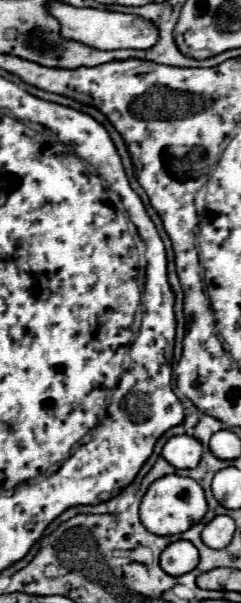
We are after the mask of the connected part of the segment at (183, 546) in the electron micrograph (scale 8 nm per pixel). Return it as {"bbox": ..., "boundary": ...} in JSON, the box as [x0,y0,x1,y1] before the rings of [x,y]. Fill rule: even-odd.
{"bbox":[159,540,199,576],"boundary":[[[177,540],[177,542],[171,542],[163,552],[161,552],[161,558],[159,558],[159,564],[161,568],[171,574],[171,576],[181,576],[181,574],[187,574],[191,572],[199,562],[199,552],[197,548],[187,542],[187,540]]]}

